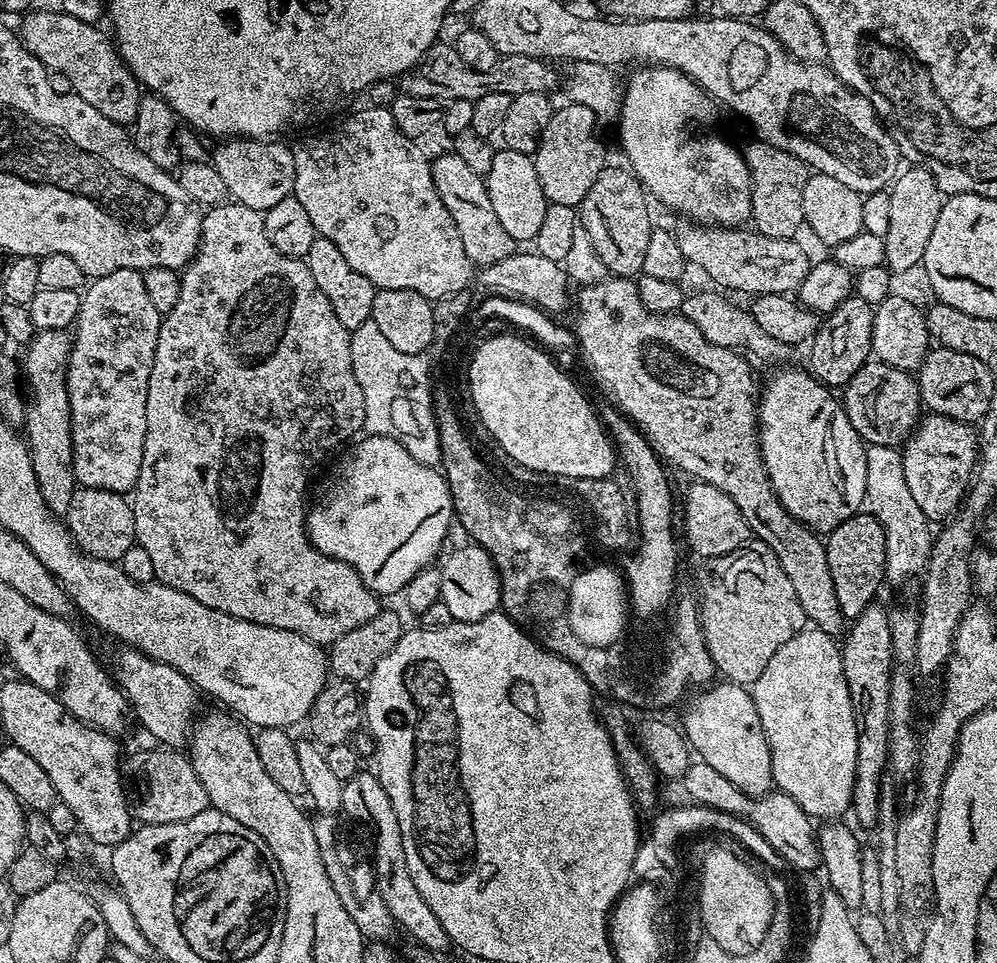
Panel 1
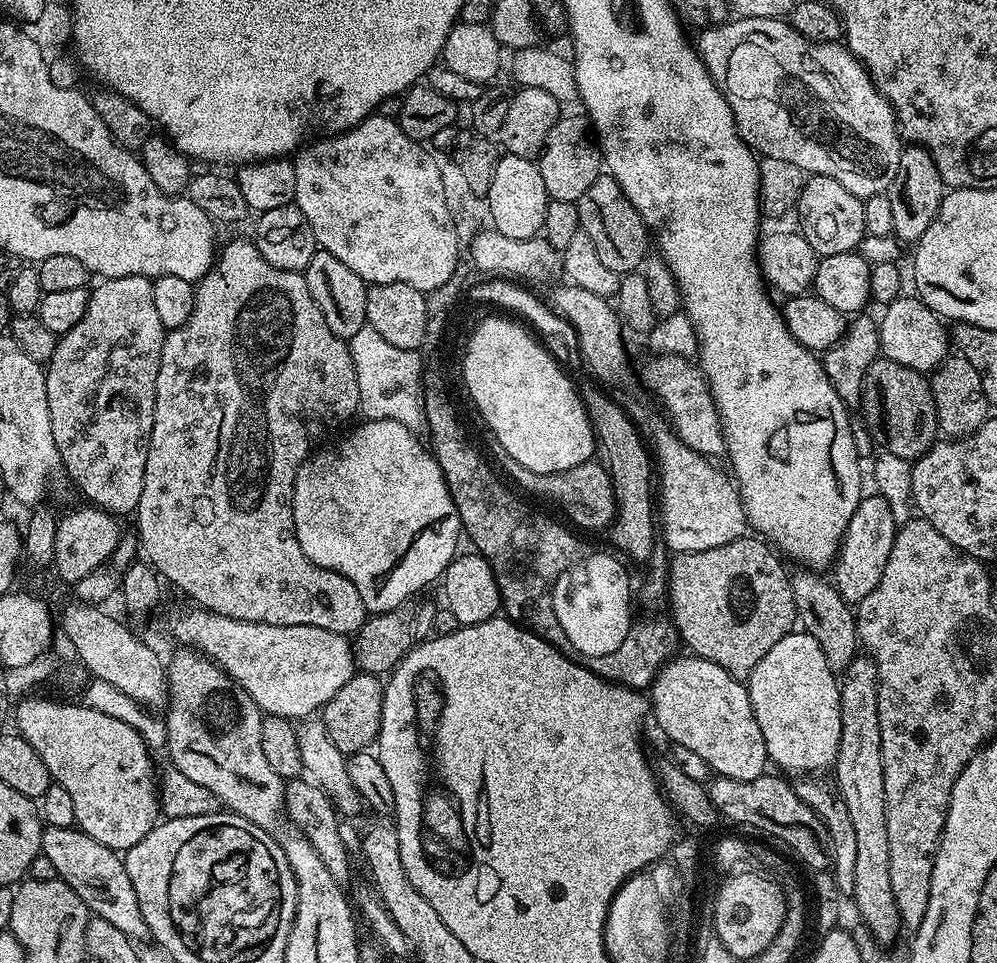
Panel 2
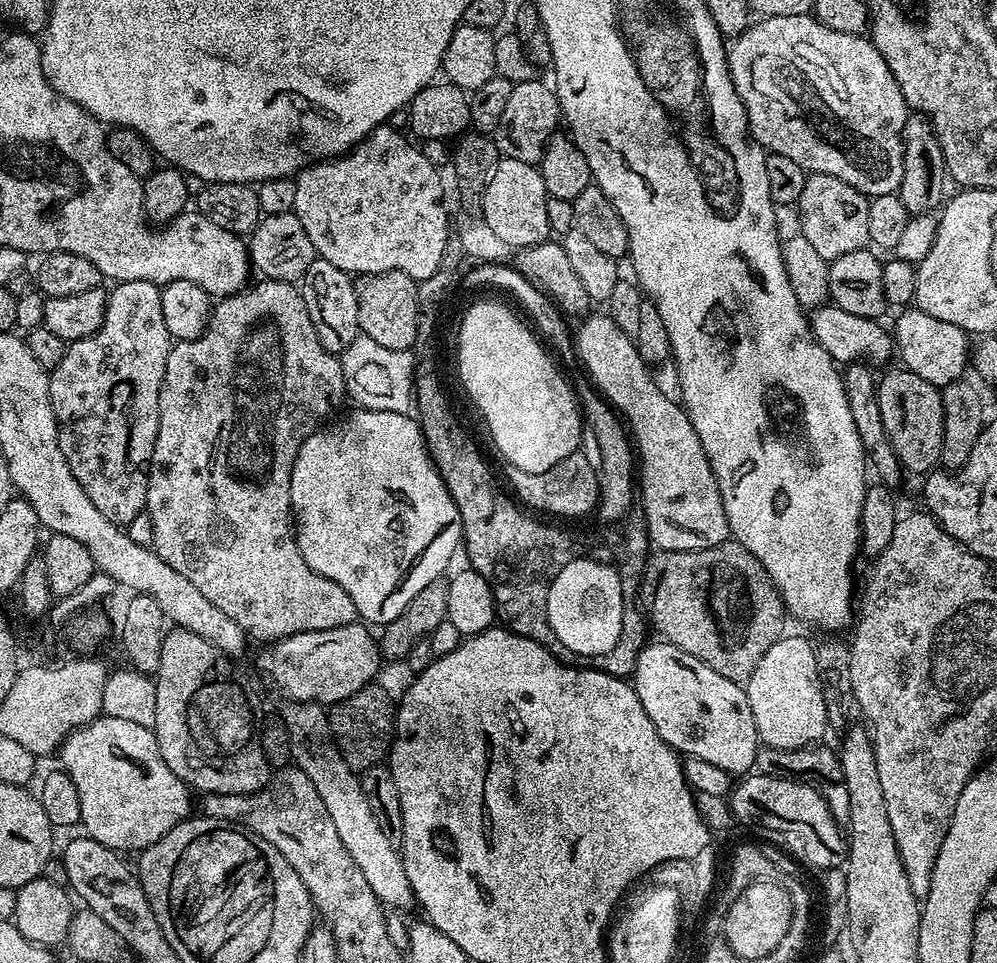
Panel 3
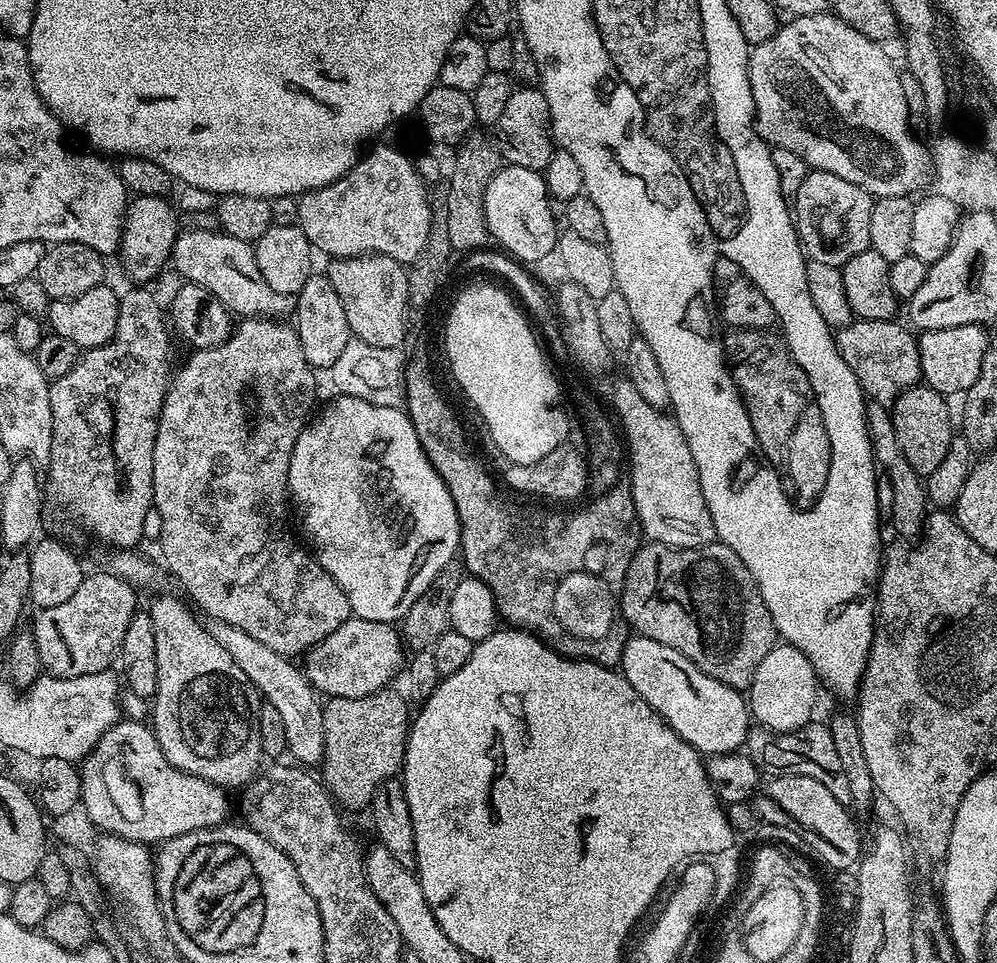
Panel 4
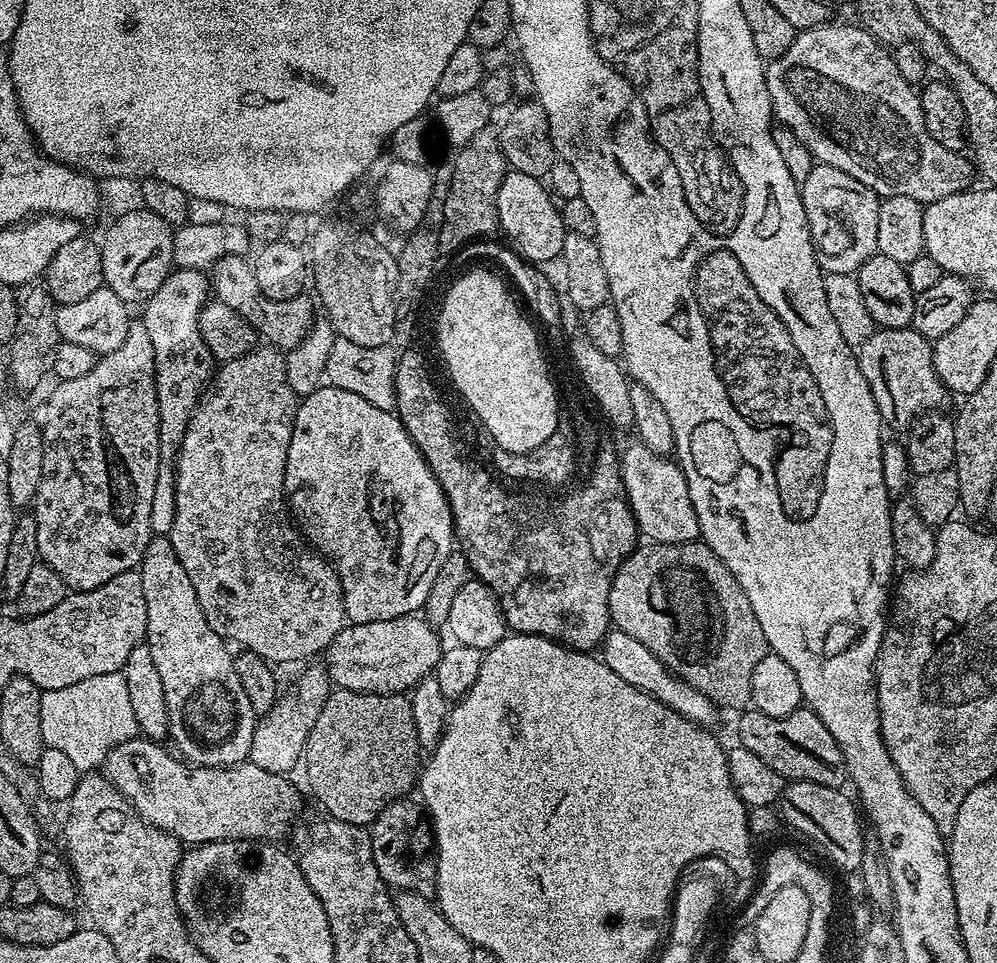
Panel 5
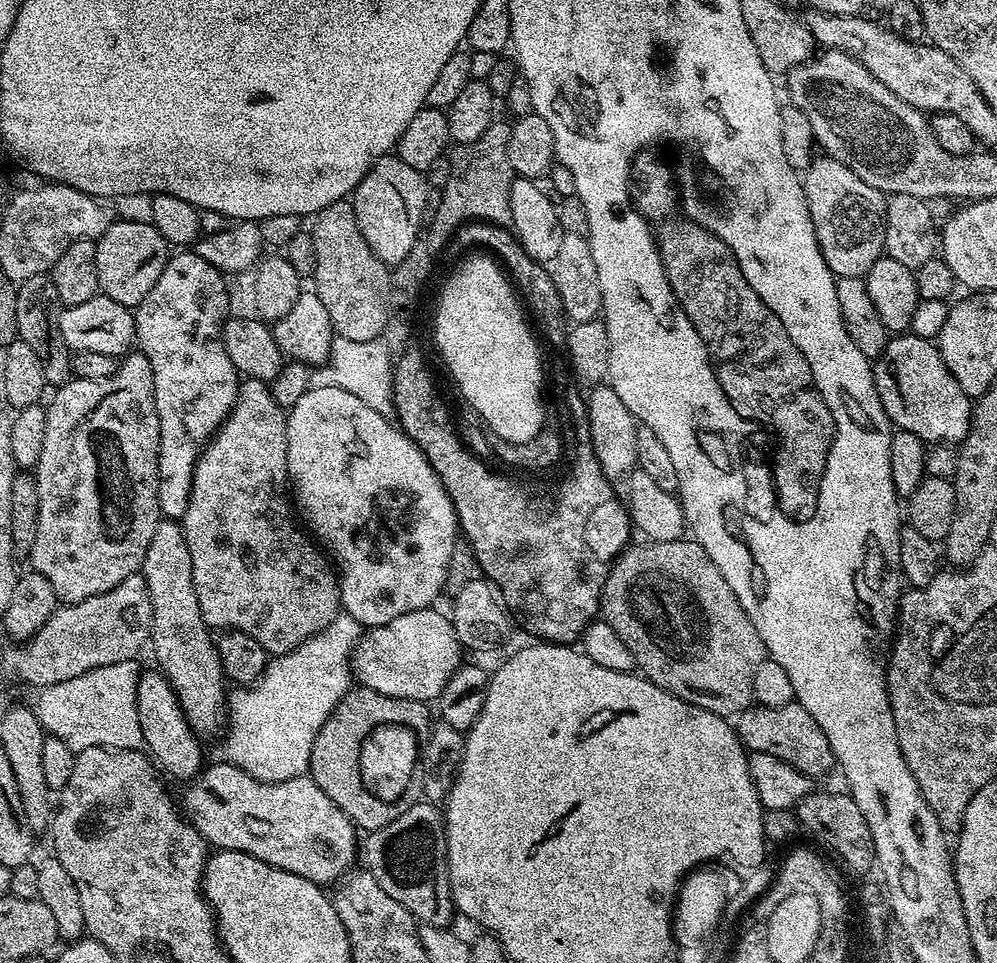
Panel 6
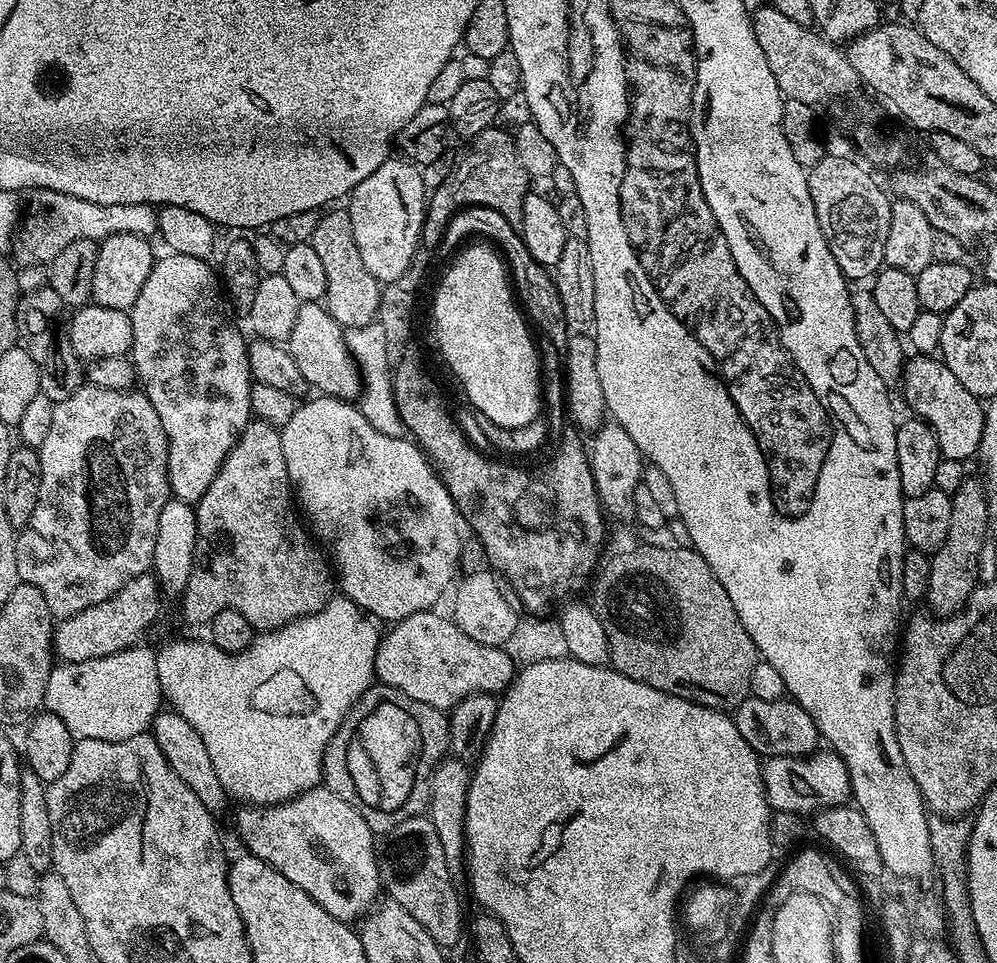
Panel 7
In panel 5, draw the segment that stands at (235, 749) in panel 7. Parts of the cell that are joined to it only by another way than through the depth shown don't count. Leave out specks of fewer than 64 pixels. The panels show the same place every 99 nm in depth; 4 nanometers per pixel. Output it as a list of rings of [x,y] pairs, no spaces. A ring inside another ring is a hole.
[[[323,667],[308,668],[300,676],[300,685],[293,692],[279,697],[272,709],[259,717],[254,730],[251,763],[262,770],[270,770],[281,774],[291,773],[291,768],[301,763],[304,754],[304,743],[326,702],[330,691],[328,673]]]

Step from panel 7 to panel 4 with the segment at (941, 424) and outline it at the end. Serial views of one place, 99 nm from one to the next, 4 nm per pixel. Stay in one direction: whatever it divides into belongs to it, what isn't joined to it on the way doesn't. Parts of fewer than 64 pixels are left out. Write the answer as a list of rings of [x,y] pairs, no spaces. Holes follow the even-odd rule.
[[[853,319],[851,324],[835,333],[836,345],[846,358],[846,366],[854,370],[864,395],[869,401],[891,406],[905,388],[921,383],[920,345],[917,337],[907,327],[891,320]]]

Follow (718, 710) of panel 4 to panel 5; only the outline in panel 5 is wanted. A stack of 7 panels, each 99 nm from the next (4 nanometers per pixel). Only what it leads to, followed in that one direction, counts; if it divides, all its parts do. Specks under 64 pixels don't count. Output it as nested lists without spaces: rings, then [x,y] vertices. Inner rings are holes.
[[[615,630],[605,632],[598,652],[604,664],[610,666],[610,670],[614,670],[614,674],[618,674],[618,678],[622,678],[625,682],[630,682],[630,686],[658,698],[658,702],[670,706],[670,710],[682,714],[686,719],[708,726],[711,725],[711,720],[718,715],[716,705],[710,698],[706,698],[706,694],[694,690],[694,686],[673,676],[662,662],[658,662],[658,658],[654,658],[654,654],[650,654],[650,650],[646,650],[646,646],[642,646],[642,642],[638,642],[636,638],[630,638],[625,632]]]

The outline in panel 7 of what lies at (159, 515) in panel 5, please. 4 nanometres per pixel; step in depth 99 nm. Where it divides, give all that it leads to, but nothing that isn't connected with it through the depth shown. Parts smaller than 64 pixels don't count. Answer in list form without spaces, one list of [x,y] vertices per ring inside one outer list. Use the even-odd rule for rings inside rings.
[[[164,254],[164,257],[157,259],[152,265],[146,283],[142,285],[142,294],[138,294],[138,302],[130,310],[132,317],[132,350],[130,359],[136,368],[136,379],[144,396],[158,410],[158,418],[162,422],[162,430],[166,430],[168,439],[168,481],[172,487],[172,496],[178,500],[184,500],[193,506],[199,504],[202,494],[210,490],[210,482],[214,482],[216,475],[220,473],[222,462],[230,454],[230,450],[238,442],[238,438],[244,432],[244,427],[253,419],[252,407],[250,406],[250,390],[253,386],[252,371],[248,361],[249,341],[228,321],[224,308],[220,305],[222,300],[222,280],[217,269],[211,268],[208,260],[190,258],[190,254]]]

